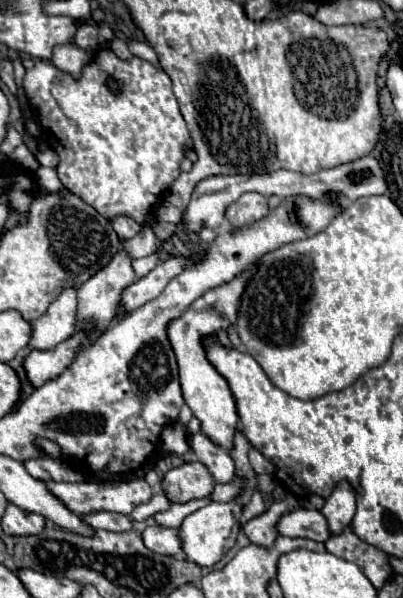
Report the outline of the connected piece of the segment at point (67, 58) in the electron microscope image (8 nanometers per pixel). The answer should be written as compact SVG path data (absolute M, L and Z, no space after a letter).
M56 45L52 55L52 63L58 69L70 73L74 79L80 77L80 71L88 63L88 59L90 59L90 53L84 49L78 49L76 45Z

